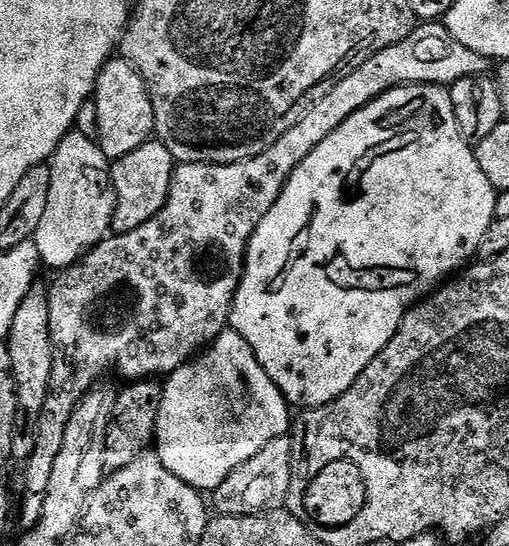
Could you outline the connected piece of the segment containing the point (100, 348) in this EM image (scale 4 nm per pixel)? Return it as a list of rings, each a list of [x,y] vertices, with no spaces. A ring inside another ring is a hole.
[[[443,22],[420,23],[413,26],[405,39],[374,53],[370,61],[350,77],[342,77],[318,105],[314,105],[266,153],[253,159],[243,159],[237,163],[182,163],[173,170],[172,184],[168,200],[160,212],[146,225],[130,233],[109,234],[96,247],[81,256],[76,263],[61,270],[48,291],[50,305],[51,341],[56,346],[57,364],[52,374],[53,389],[47,397],[44,410],[40,414],[37,427],[35,451],[26,467],[26,497],[19,510],[24,527],[30,529],[40,520],[42,505],[45,503],[45,489],[53,472],[54,460],[65,440],[66,425],[81,397],[93,386],[97,379],[111,365],[128,381],[164,377],[175,372],[182,364],[191,360],[201,349],[207,348],[229,326],[232,317],[232,303],[244,275],[244,259],[248,256],[248,242],[258,229],[262,217],[270,213],[274,201],[282,193],[286,181],[294,173],[297,165],[346,117],[354,117],[358,109],[370,105],[382,93],[395,87],[409,87],[415,83],[433,83],[435,87],[448,87],[466,77],[474,77],[487,72],[489,60],[466,49]]]

